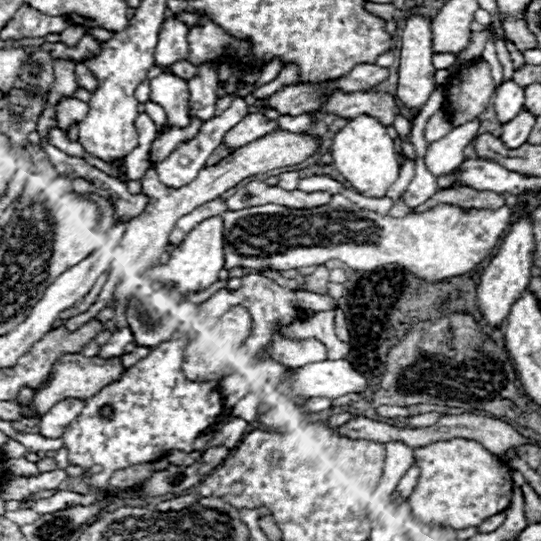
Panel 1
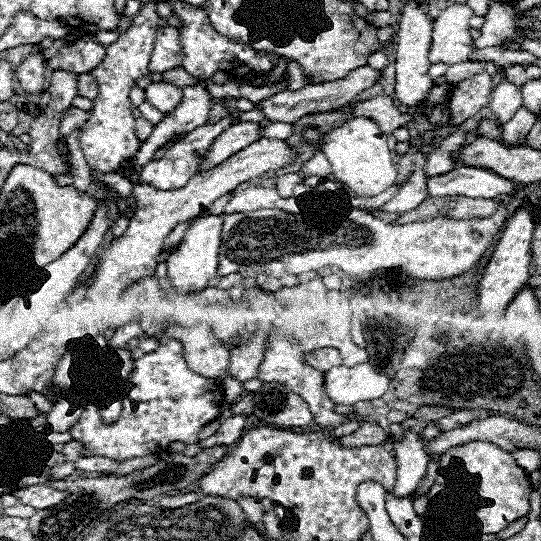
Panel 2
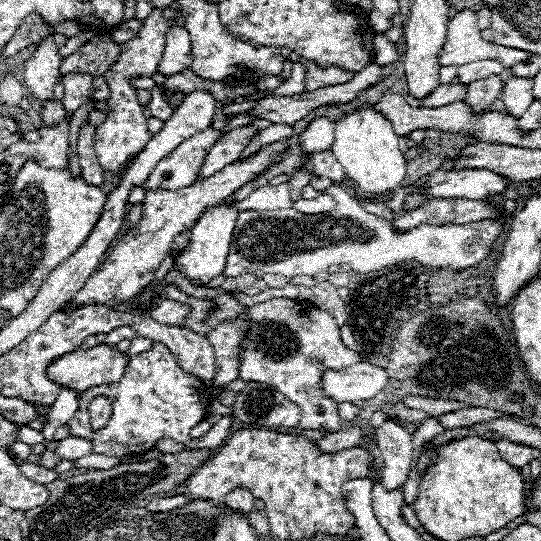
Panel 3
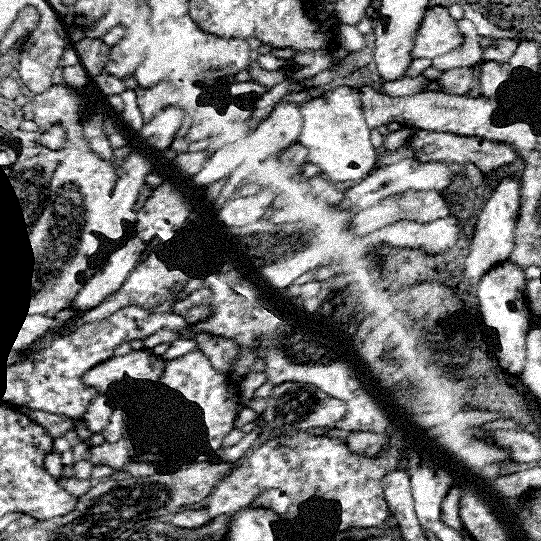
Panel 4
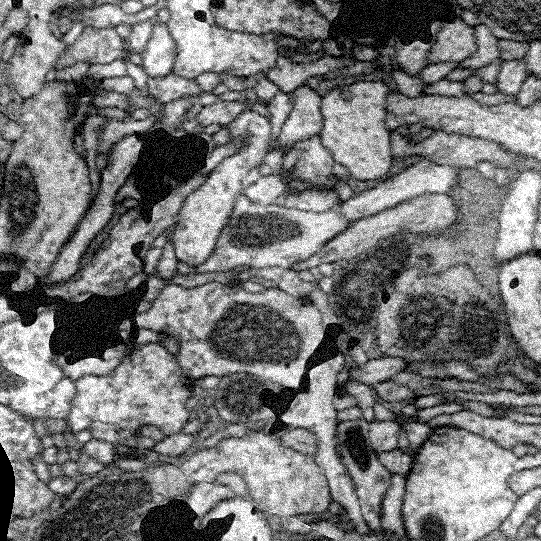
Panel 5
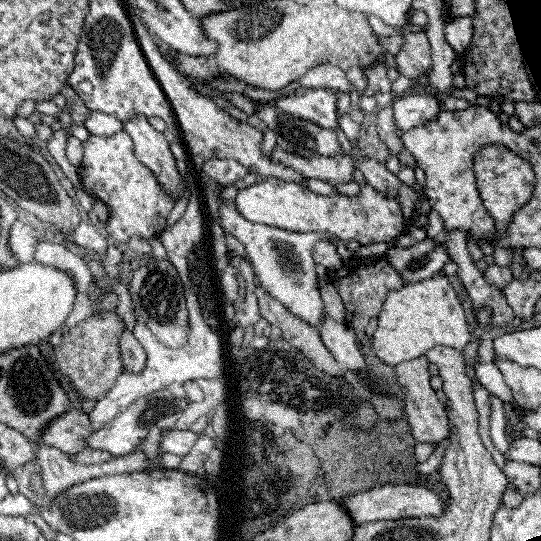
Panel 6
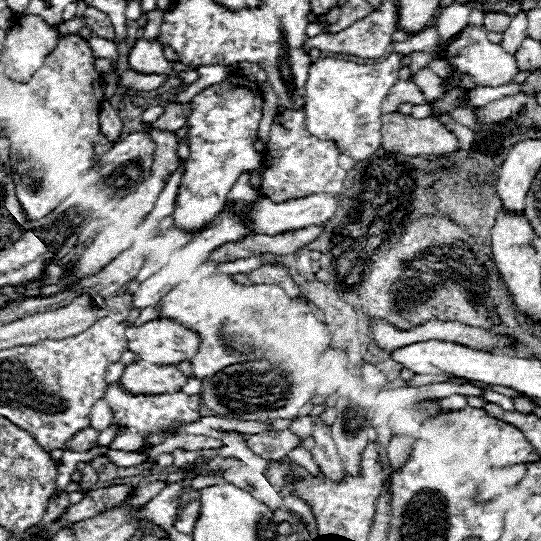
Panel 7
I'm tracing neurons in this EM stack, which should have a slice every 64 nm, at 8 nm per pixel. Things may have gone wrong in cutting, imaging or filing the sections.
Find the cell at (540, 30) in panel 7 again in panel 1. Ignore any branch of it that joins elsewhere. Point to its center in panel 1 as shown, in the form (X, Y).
(536, 96)

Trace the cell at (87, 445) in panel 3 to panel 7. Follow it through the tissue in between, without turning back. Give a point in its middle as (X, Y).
(120, 458)

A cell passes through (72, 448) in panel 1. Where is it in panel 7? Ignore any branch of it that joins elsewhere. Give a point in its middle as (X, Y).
(141, 414)

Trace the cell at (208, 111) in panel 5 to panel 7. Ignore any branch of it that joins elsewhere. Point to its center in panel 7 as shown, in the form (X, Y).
(175, 115)

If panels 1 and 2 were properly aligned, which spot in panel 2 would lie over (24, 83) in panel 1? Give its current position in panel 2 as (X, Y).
(21, 88)

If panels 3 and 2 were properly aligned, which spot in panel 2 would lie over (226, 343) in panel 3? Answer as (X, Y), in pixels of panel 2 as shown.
(236, 342)

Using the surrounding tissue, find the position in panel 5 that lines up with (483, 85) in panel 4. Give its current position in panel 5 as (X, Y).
(498, 89)

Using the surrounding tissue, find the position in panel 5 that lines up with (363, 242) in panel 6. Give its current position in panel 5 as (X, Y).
(264, 153)

